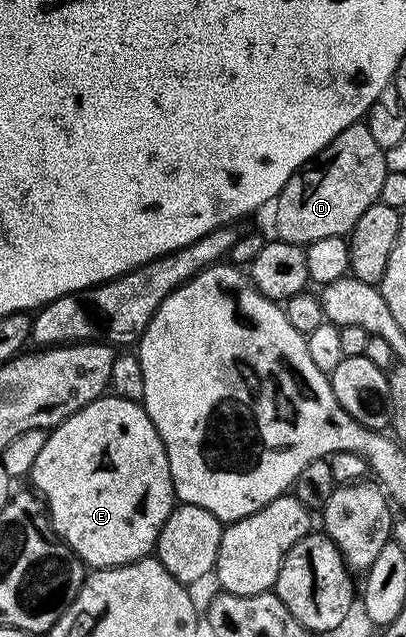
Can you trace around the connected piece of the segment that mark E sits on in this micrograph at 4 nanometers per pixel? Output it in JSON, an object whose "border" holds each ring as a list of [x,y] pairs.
{"border":[[[103,396],[97,398],[92,404],[80,408],[53,427],[48,433],[47,443],[44,444],[44,448],[41,449],[40,454],[36,457],[35,463],[32,464],[28,475],[28,482],[31,482],[29,485],[40,495],[48,511],[48,522],[52,527],[53,533],[73,550],[75,556],[80,561],[85,562],[87,567],[94,570],[112,569],[116,566],[128,565],[131,562],[140,561],[141,558],[147,557],[157,547],[160,528],[164,528],[164,520],[168,520],[168,516],[173,512],[176,505],[174,485],[172,484],[166,449],[156,432],[156,428],[152,424],[152,420],[146,415],[146,407],[139,404],[135,399],[134,403],[130,398],[110,397]]]}

